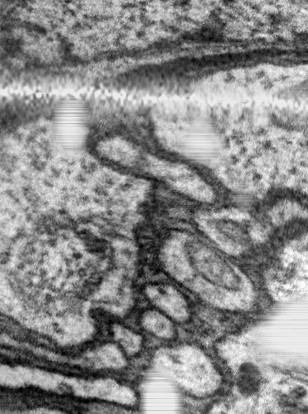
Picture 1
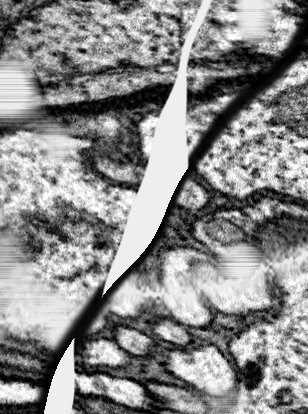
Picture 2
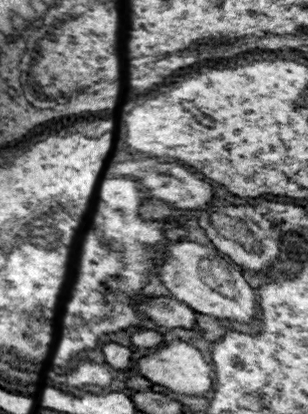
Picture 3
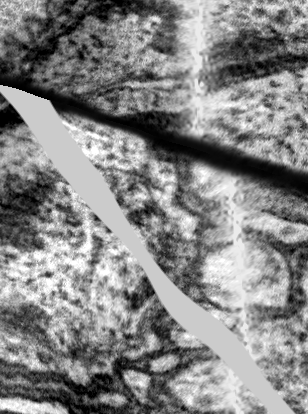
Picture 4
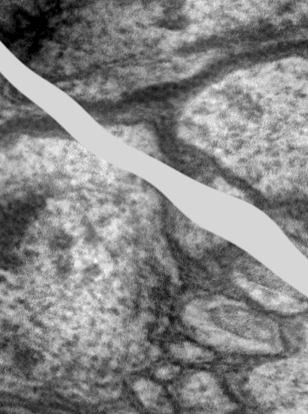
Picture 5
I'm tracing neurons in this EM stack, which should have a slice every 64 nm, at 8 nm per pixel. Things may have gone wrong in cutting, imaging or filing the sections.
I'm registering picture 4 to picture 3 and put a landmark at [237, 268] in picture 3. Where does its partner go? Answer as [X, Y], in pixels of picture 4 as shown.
[262, 233]

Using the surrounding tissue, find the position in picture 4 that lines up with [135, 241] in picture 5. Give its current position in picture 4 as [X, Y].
[161, 211]

